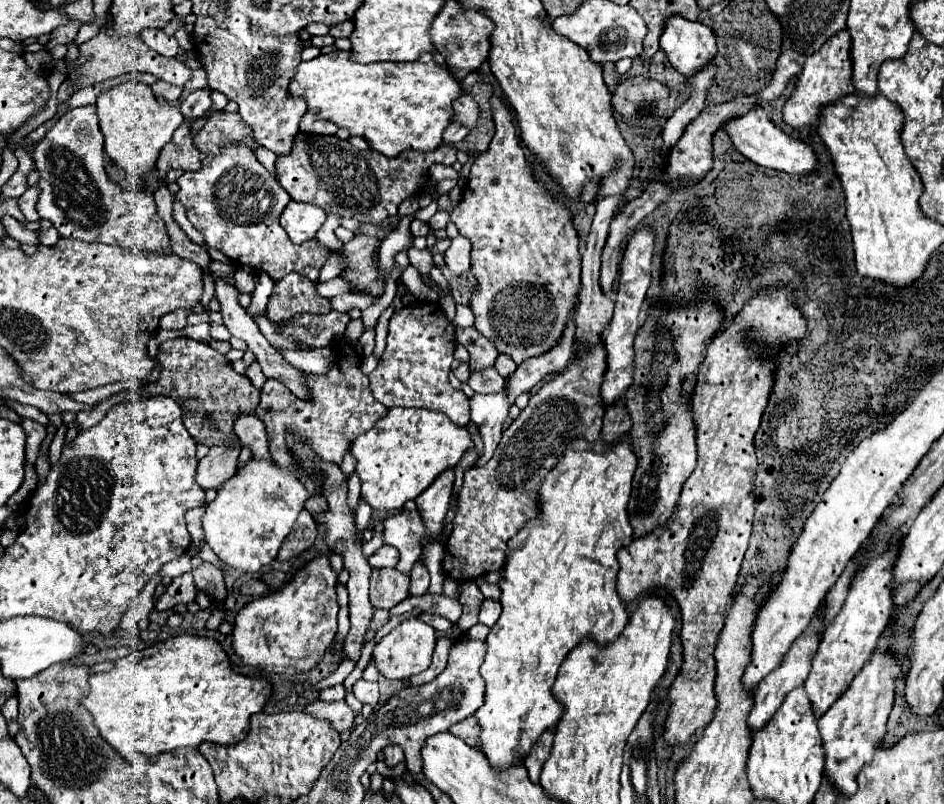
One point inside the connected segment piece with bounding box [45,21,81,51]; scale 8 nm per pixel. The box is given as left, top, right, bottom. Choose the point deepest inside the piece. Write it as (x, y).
(66, 33)

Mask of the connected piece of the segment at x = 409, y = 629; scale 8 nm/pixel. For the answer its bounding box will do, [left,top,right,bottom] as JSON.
[373,617,435,679]

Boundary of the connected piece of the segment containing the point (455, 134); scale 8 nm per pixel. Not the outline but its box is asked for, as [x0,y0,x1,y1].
[445,121,469,143]

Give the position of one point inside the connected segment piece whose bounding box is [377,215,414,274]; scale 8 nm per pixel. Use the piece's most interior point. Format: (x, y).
(401, 237)

